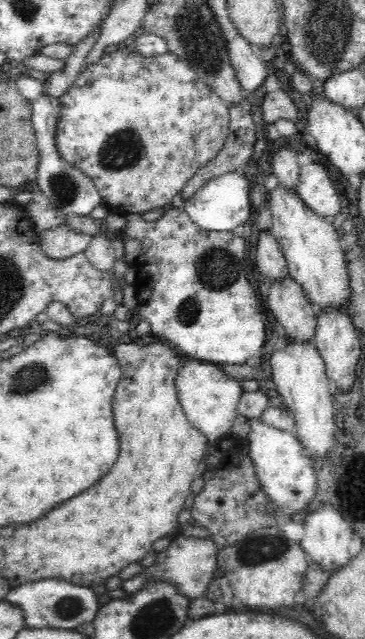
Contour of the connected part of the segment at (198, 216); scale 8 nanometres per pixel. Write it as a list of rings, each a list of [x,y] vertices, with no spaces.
[[[230,172],[213,177],[198,189],[191,198],[184,200],[183,208],[201,230],[227,231],[240,229],[241,225],[249,218],[249,184],[241,172]]]

